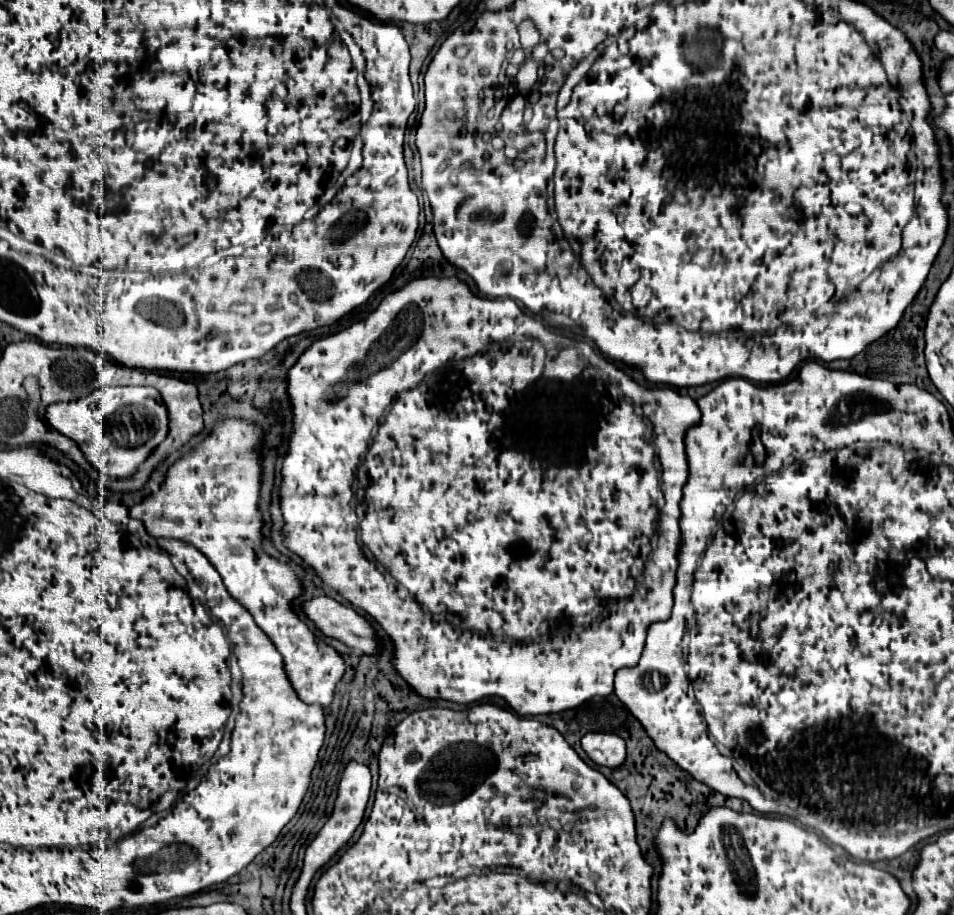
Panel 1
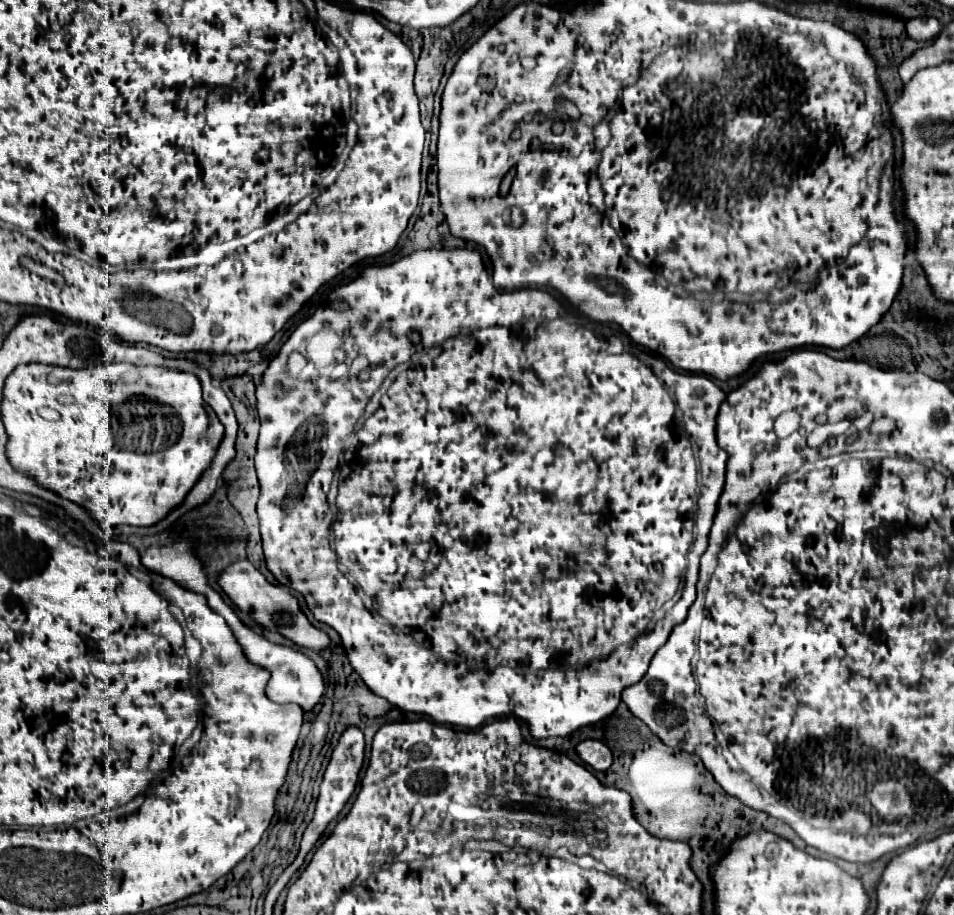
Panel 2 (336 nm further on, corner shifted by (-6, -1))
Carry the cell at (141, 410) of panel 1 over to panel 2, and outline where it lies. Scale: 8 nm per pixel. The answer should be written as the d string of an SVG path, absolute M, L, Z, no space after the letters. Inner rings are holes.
M128 363L98 365L96 369L80 369L80 371L60 369L52 365L20 365L20 369L14 369L12 377L8 377L4 385L2 417L8 429L8 437L10 437L8 459L12 459L12 465L16 465L22 473L32 473L32 477L36 477L40 485L86 507L102 523L106 531L112 531L114 525L124 525L124 523L154 525L156 521L160 521L168 511L172 511L186 497L188 489L192 489L192 485L198 481L202 471L210 465L216 453L216 445L220 445L220 437L224 435L224 427L216 419L216 415L212 411L210 413L206 411L206 405L202 401L200 381L192 373L178 373L178 371L160 369L160 367L134 367Z

